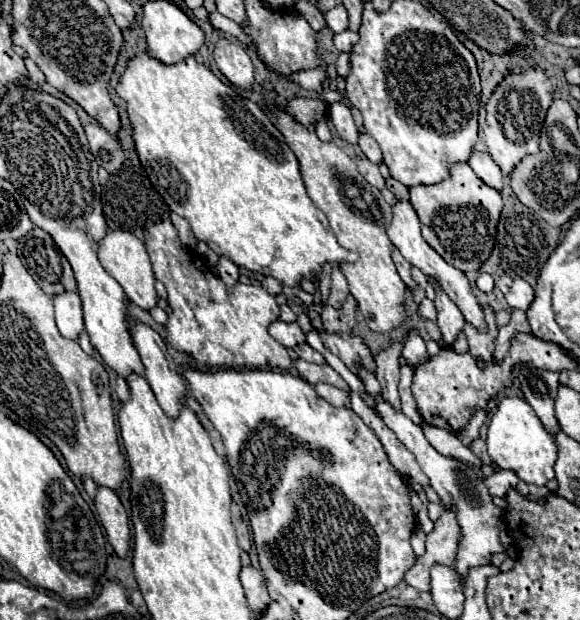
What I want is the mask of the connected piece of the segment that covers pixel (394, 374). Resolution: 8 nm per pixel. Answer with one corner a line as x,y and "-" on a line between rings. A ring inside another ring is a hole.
394,342
388,350
380,352
376,356
376,376
382,384
382,396
386,396
386,402
400,412
400,400
398,400
398,380
400,380
400,350
402,342

